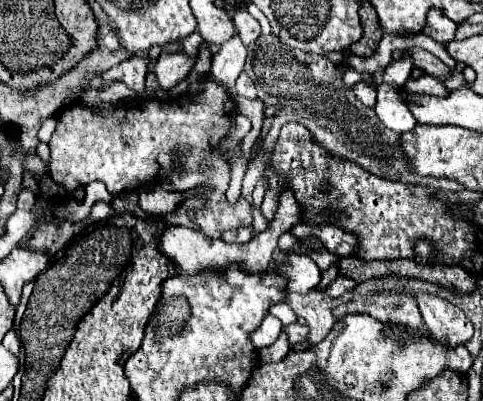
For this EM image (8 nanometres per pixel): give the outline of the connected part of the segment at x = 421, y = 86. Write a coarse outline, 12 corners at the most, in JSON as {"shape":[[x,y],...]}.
{"shape":[[424,74],[404,88],[416,94],[448,96],[444,78]]}

